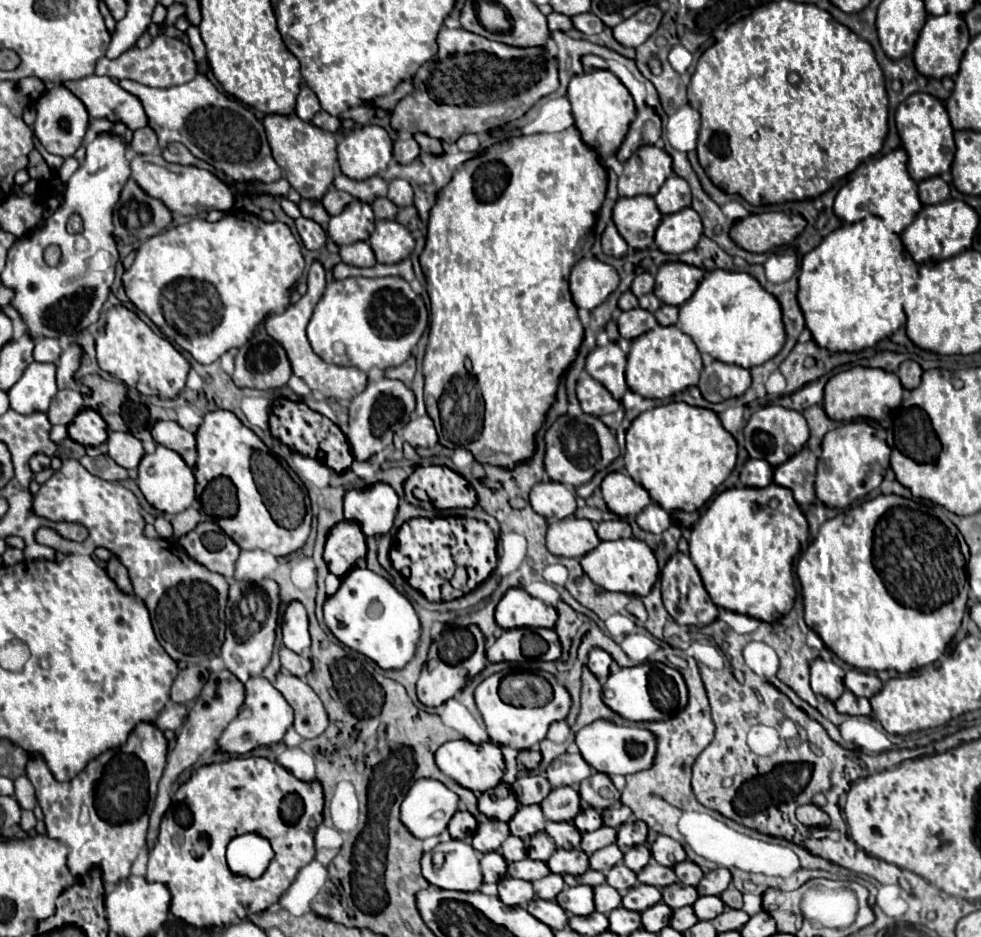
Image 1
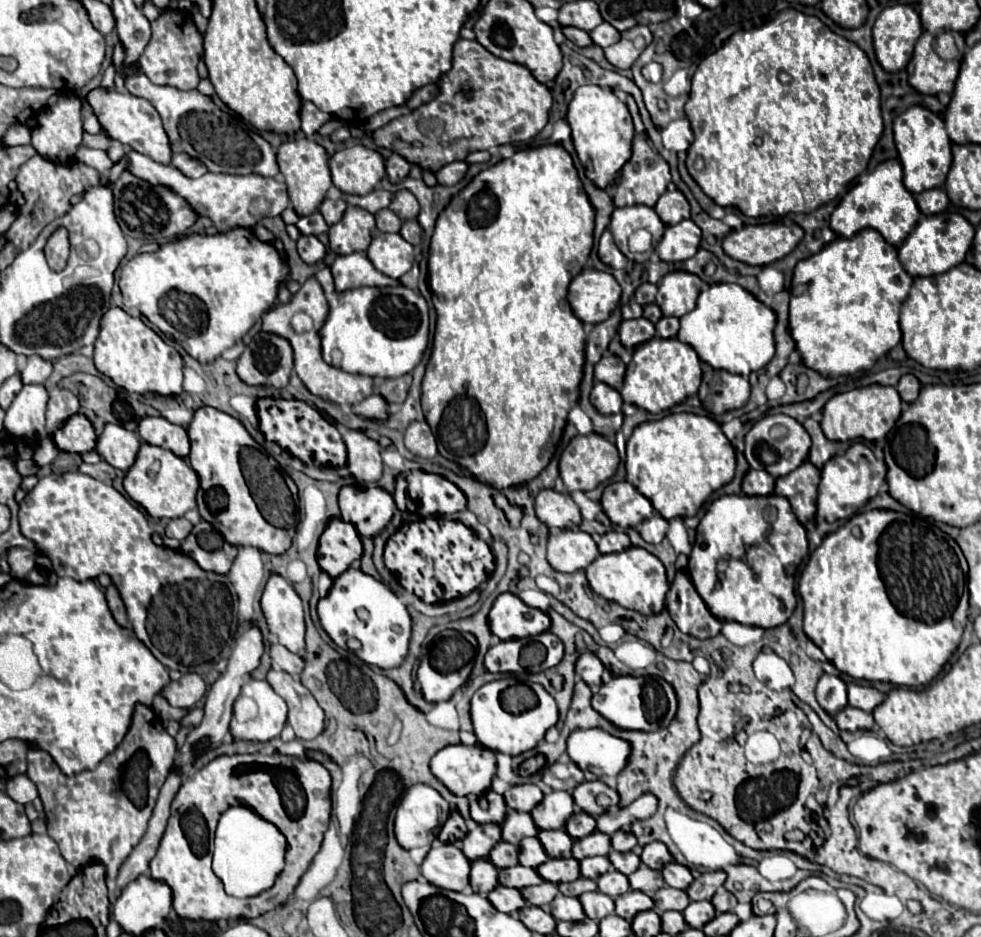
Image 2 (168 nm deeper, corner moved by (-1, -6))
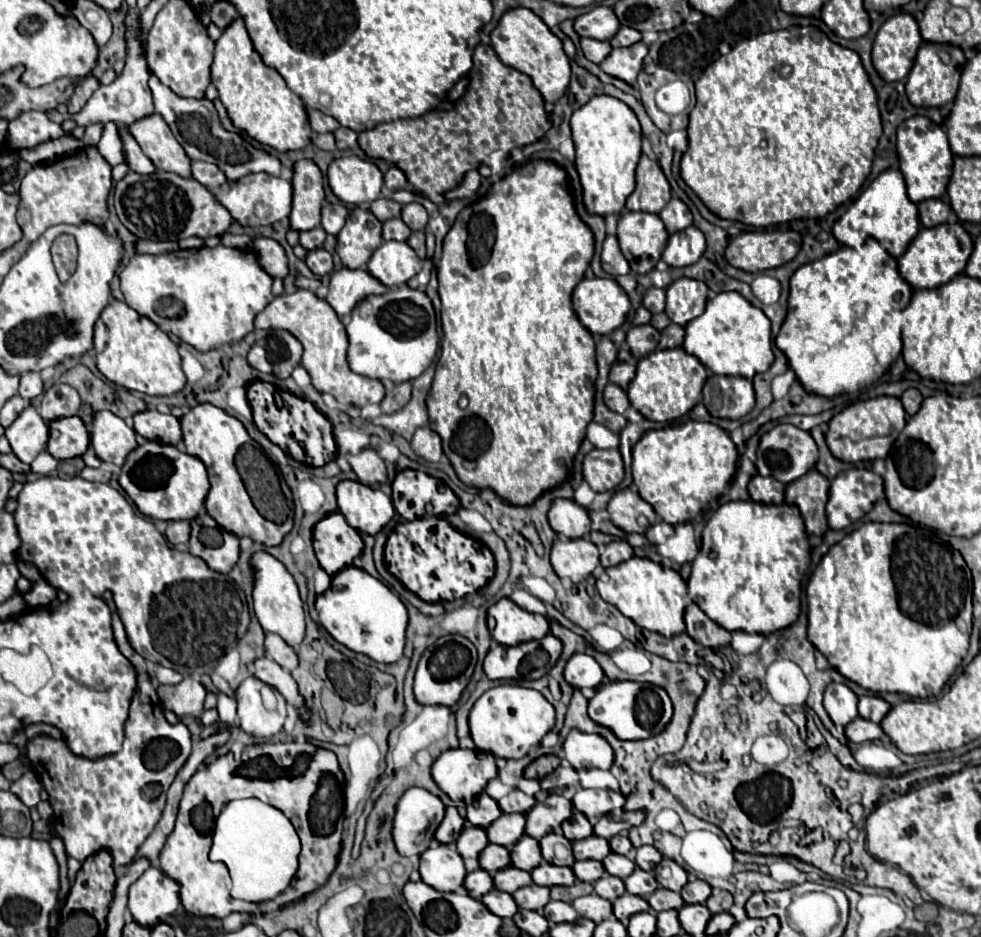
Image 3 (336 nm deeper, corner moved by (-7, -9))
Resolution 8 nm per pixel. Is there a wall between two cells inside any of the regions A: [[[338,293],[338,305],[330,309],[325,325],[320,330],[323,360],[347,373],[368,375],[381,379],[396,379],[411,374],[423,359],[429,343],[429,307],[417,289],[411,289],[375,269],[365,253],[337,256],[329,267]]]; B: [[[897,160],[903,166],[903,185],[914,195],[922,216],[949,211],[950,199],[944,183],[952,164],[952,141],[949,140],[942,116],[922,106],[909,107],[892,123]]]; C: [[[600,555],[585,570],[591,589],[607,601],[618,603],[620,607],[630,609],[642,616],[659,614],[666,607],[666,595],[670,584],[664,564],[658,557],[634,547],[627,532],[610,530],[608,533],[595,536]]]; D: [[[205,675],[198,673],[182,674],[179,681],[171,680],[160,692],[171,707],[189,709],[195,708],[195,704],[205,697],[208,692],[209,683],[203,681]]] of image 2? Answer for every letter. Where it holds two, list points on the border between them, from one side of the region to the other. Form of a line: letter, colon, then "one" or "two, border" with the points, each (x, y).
A: two, border (400, 284), (381, 287), (358, 286), (338, 293)
B: two, border (942, 189), (940, 187), (928, 188), (914, 196)
C: two, border (632, 546), (628, 546), (619, 552), (600, 554)
D: one

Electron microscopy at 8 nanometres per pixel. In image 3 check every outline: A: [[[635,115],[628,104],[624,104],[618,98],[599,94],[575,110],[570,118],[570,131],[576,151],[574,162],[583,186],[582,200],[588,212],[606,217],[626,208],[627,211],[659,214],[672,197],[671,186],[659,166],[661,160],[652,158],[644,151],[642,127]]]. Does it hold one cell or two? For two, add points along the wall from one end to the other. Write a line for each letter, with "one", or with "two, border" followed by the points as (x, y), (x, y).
A: two, border (644, 151), (639, 156), (635, 168), (635, 185), (626, 197), (624, 207)

